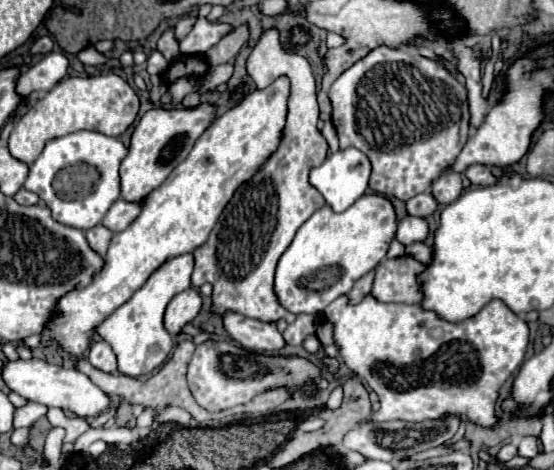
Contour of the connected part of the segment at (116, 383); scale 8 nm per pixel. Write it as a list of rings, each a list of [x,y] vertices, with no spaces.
[[[191,340],[179,342],[177,348],[175,348],[175,352],[173,352],[173,356],[167,360],[167,364],[159,372],[151,374],[147,380],[137,380],[137,378],[129,378],[129,376],[123,376],[123,374],[105,374],[105,372],[89,366],[87,360],[79,360],[77,368],[85,376],[89,376],[91,382],[97,384],[109,396],[117,394],[121,400],[125,400],[129,404],[141,404],[143,408],[151,408],[155,412],[159,412],[163,408],[169,408],[169,406],[179,406],[179,408],[187,410],[195,420],[203,422],[203,420],[207,420],[207,410],[201,408],[201,406],[197,406],[197,404],[193,404],[193,396],[191,396],[191,392],[187,388],[187,378],[185,378],[187,364],[189,364],[191,356],[193,356],[193,342]]]

